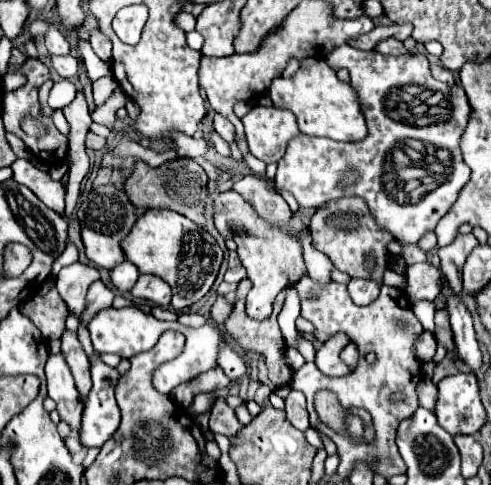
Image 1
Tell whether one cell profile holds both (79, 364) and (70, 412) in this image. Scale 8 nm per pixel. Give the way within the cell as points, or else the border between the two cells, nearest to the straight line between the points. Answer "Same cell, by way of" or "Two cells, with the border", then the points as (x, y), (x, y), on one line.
Two cells, with the border (60, 354), (63, 354), (71, 370), (75, 387), (79, 391), (82, 400), (84, 400)

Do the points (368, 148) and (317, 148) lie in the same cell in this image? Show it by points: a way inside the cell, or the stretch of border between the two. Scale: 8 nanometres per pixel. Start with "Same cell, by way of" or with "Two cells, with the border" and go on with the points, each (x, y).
Same cell, by way of (342, 159)

